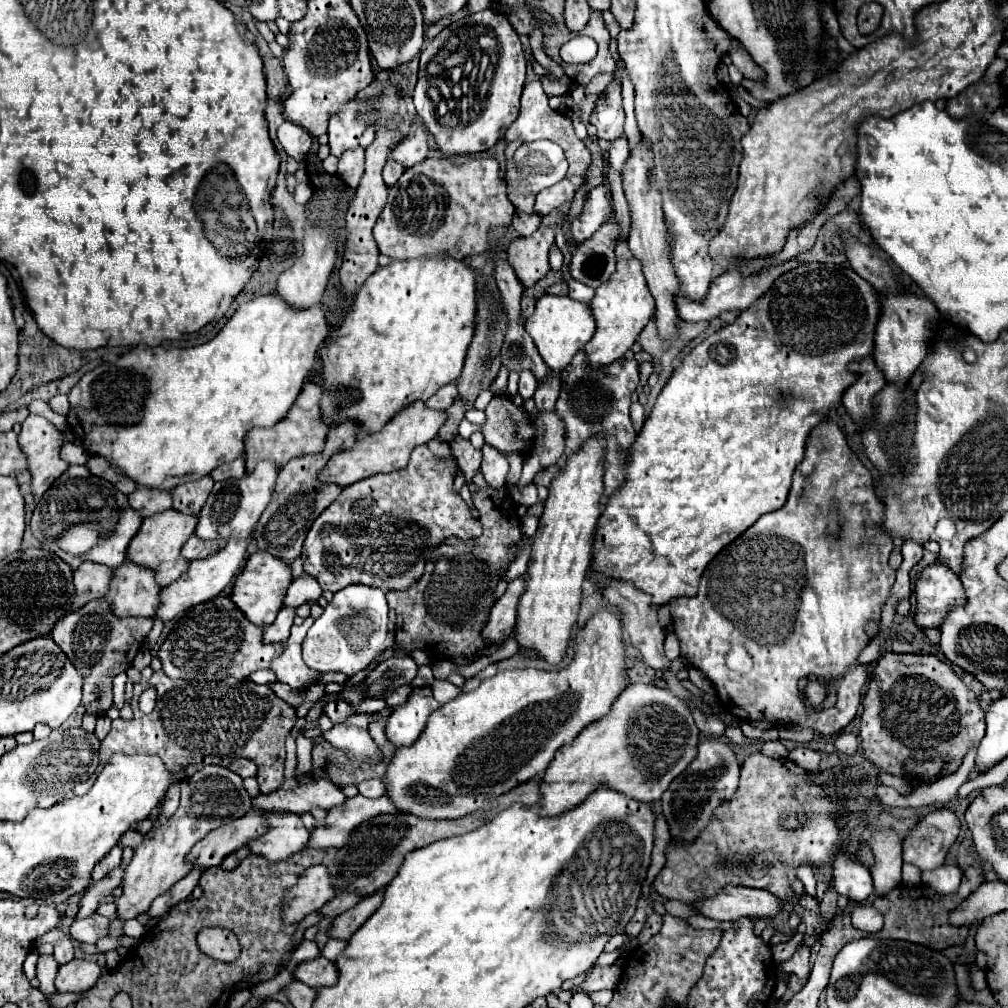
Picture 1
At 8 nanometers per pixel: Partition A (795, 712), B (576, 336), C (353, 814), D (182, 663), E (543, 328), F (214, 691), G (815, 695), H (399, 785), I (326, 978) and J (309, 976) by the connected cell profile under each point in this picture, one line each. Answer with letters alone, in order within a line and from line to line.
A
B E
C
D
F
G
H
I J

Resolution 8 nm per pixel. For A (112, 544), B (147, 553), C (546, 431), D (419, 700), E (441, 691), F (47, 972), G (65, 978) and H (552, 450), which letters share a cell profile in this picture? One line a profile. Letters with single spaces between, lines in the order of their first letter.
A
B
C H
D
E
F
G

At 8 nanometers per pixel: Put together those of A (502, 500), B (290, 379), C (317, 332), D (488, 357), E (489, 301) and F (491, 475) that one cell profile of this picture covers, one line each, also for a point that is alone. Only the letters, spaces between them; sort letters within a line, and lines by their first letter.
A
B C
D E
F

